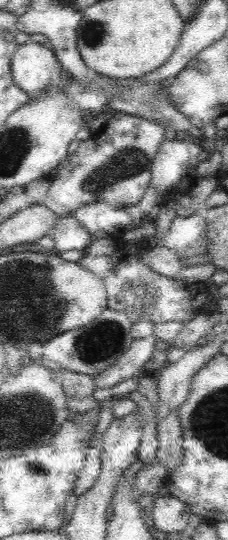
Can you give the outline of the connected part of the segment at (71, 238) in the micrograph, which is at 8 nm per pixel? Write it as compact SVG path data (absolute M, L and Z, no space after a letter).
M72 213L59 217L55 227L50 233L54 239L56 250L84 250L90 245L91 234L86 228L80 226Z

